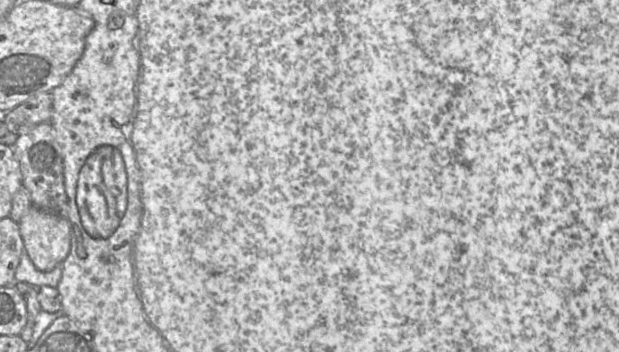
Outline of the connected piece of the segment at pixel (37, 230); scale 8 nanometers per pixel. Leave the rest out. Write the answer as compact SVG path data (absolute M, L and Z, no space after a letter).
M31 205L18 224L24 251L38 270L50 271L62 264L71 249L68 219Z

